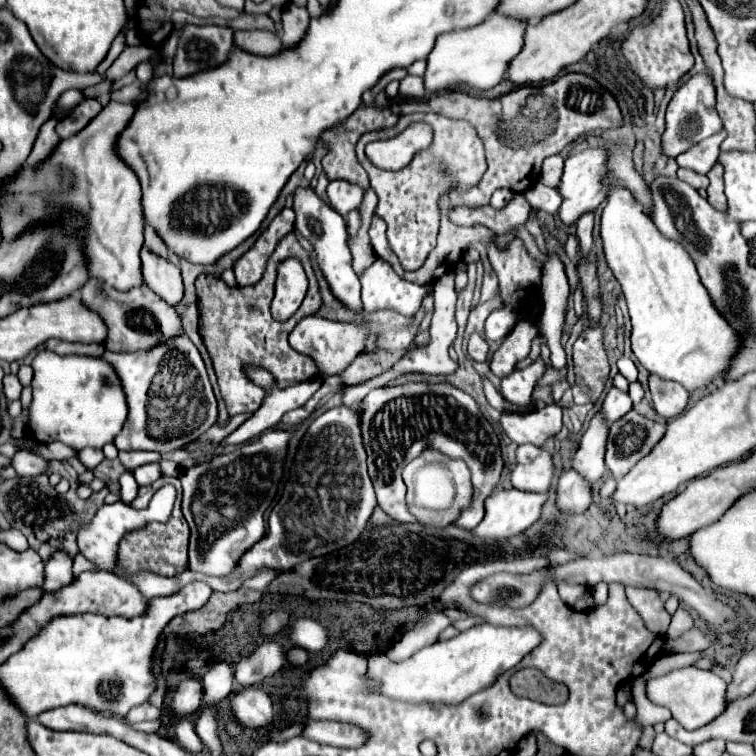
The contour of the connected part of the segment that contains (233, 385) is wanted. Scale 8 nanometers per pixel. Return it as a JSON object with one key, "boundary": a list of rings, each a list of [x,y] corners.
{"boundary":[[[293,232],[277,244],[275,252],[271,254],[271,258],[267,262],[263,278],[255,286],[229,288],[221,278],[215,278],[211,274],[199,276],[195,282],[197,298],[199,298],[199,312],[201,312],[201,336],[211,354],[213,368],[215,368],[219,388],[221,388],[221,396],[227,404],[229,414],[241,414],[241,412],[253,414],[259,410],[259,406],[263,404],[263,400],[267,396],[267,392],[261,386],[257,386],[255,382],[251,382],[247,378],[247,374],[243,372],[245,366],[265,368],[267,372],[271,372],[275,376],[275,384],[279,388],[287,388],[287,386],[293,386],[293,384],[299,384],[299,382],[305,382],[305,380],[317,376],[315,362],[311,358],[299,354],[297,350],[293,350],[287,342],[287,336],[293,330],[293,326],[301,318],[315,314],[315,310],[321,304],[315,276],[307,290],[303,306],[297,310],[295,316],[291,316],[283,324],[273,320],[273,316],[271,316],[270,306],[274,296],[277,266],[285,258],[299,258],[303,264],[309,264],[309,254],[301,248],[301,244],[293,236]]]}

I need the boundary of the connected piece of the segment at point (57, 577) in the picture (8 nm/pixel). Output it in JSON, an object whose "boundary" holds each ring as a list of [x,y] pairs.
{"boundary":[[[55,552],[49,560],[49,564],[45,564],[45,590],[57,590],[65,584],[69,584],[73,580],[73,572],[71,572],[71,564],[73,560],[65,554],[65,552]]]}

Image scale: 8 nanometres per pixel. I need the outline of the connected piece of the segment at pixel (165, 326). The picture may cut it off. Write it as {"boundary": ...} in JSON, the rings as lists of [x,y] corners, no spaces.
{"boundary":[[[89,278],[79,292],[79,298],[89,308],[97,310],[101,314],[101,318],[105,320],[105,324],[109,326],[107,340],[105,340],[105,350],[109,350],[109,352],[147,350],[147,348],[153,348],[153,344],[161,344],[173,336],[183,334],[181,314],[173,306],[165,304],[165,300],[161,300],[145,284],[139,288],[131,288],[127,292],[121,292],[101,280]]]}

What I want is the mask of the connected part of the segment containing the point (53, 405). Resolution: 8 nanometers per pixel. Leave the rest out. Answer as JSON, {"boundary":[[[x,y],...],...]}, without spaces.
{"boundary":[[[39,350],[33,360],[33,402],[29,432],[41,442],[63,442],[73,450],[103,448],[121,432],[129,406],[121,388],[121,378],[115,368],[97,356],[59,356],[49,350]]]}

